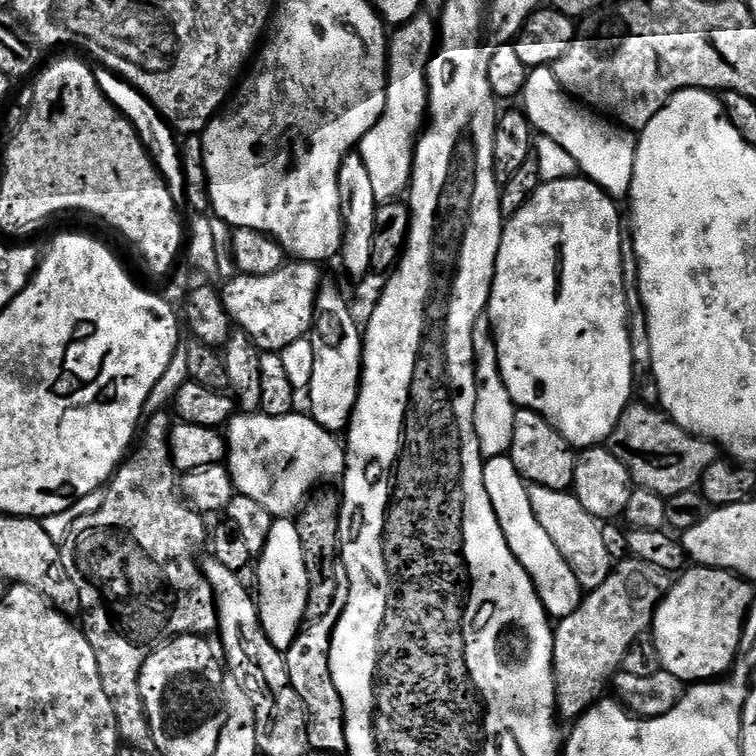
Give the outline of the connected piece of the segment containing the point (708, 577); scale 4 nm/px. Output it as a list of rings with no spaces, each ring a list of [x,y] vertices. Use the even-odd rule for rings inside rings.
[[[692,566],[681,571],[672,589],[658,606],[650,629],[652,641],[658,646],[658,654],[662,658],[663,671],[674,674],[674,678],[685,682],[711,682],[731,673],[744,643],[744,623],[753,611],[752,588],[753,585],[743,576],[725,568]]]

